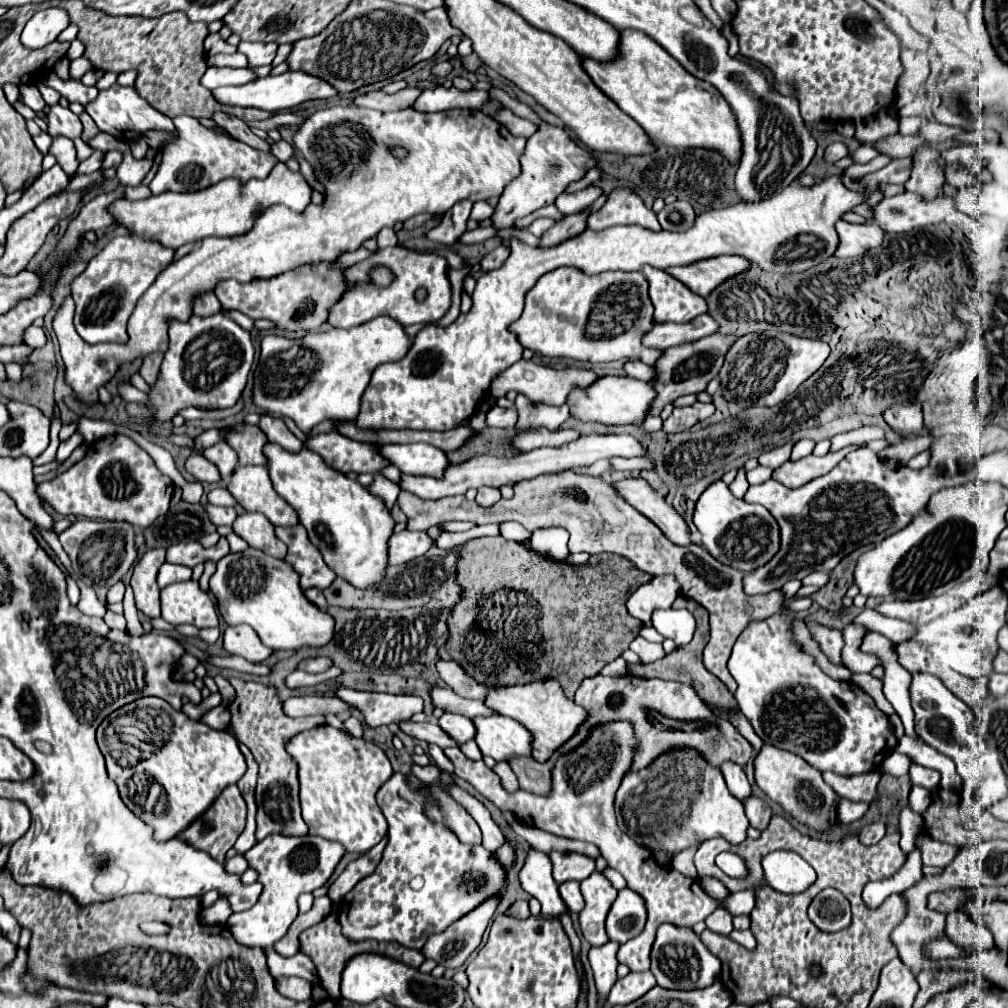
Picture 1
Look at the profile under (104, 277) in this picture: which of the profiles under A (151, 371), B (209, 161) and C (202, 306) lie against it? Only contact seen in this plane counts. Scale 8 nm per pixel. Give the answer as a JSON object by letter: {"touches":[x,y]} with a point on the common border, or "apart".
{"A":"apart","B":"apart","C":"apart"}

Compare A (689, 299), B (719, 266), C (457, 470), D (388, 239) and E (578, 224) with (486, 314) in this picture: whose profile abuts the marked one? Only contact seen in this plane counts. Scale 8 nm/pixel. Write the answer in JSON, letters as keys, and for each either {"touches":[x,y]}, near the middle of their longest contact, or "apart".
{"A":{"touches":[652,266]},"B":{"touches":[709,258]},"C":"apart","D":"apart","E":{"touches":[562,240]}}

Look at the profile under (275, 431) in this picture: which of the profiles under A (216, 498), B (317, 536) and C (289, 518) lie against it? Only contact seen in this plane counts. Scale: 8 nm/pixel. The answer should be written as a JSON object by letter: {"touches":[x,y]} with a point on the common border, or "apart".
{"A":"apart","B":{"touches":[285,448]},"C":"apart"}

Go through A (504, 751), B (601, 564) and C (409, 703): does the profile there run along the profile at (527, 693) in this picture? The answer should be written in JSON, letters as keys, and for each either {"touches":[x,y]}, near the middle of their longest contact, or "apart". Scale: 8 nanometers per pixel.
{"A":{"touches":[523,726]},"B":{"touches":[536,680]},"C":"apart"}

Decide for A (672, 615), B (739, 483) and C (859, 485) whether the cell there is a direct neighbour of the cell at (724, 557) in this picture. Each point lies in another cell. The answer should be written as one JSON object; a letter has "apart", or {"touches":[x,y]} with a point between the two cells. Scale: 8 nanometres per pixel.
{"A":"apart","B":{"touches":[733,494]},"C":{"touches":[778,529]}}

